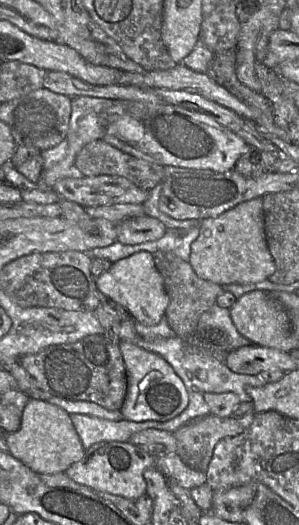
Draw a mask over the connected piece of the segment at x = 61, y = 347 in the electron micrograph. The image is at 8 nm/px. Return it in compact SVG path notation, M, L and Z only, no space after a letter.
M103 334L88 335L75 343L51 345L51 346L41 350L38 353L28 354L28 355L24 355L24 356L20 357L18 362L28 372L28 374L31 377L33 377L38 383L40 383L40 385L46 391L48 391L52 396L60 397L60 398L64 398L64 399L72 400L72 401L93 402L110 411L121 410L121 407L123 405L123 402L125 400L126 393L127 393L126 368L125 368L124 361L123 361L121 350L119 348L119 344L110 342Z

